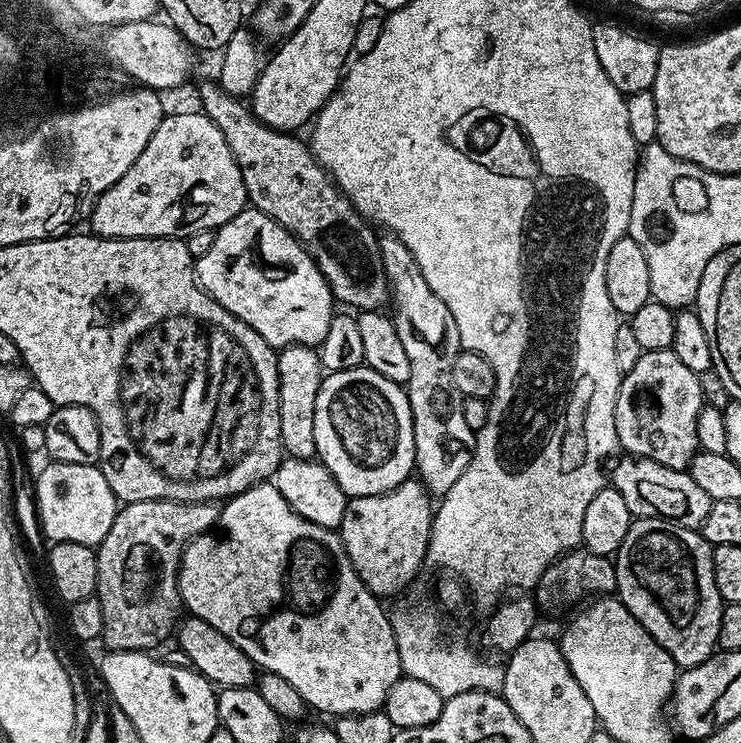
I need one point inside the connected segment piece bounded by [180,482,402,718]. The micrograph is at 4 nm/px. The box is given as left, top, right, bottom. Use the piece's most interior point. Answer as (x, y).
(284, 591)

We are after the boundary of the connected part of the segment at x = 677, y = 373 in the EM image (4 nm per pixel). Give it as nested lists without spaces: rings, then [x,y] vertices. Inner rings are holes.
[[[669,349],[644,352],[638,358],[634,370],[623,373],[620,378],[620,389],[616,399],[616,433],[620,439],[620,448],[625,453],[650,458],[662,466],[687,469],[688,463],[696,457],[700,447],[698,442],[698,414],[704,408],[704,395],[700,385],[700,377],[690,370],[678,354]]]

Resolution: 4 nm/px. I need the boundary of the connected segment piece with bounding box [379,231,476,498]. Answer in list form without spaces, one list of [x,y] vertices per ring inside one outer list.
[[[390,231],[383,235],[379,237],[380,257],[390,285],[390,304],[396,307],[394,319],[398,338],[406,349],[406,359],[410,361],[406,391],[414,422],[414,472],[429,496],[442,498],[450,486],[462,478],[462,470],[470,466],[470,458],[476,451],[476,433],[470,430],[462,415],[464,396],[455,388],[451,373],[455,359],[462,351],[458,326],[454,314],[446,310],[446,302],[442,302],[442,298],[430,290],[430,282],[422,278],[422,270],[418,270],[414,254],[406,250],[406,242]]]

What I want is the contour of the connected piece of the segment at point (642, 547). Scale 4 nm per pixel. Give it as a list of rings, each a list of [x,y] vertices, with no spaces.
[[[653,514],[633,519],[614,557],[618,599],[624,603],[626,610],[630,610],[630,614],[634,614],[634,618],[638,618],[638,622],[642,622],[650,638],[654,638],[654,642],[658,642],[658,646],[670,654],[680,670],[706,662],[706,658],[710,658],[718,648],[718,626],[722,626],[725,603],[714,582],[712,549],[712,545],[705,542],[697,529]]]

